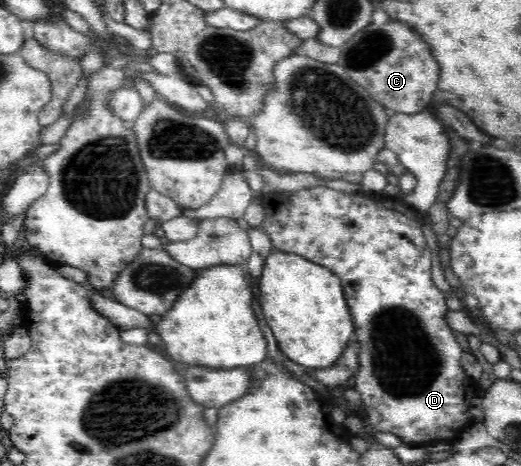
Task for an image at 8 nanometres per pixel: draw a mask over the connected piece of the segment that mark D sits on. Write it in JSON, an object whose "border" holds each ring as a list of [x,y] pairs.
{"border":[[[310,186],[298,191],[280,191],[274,197],[272,197],[272,192],[268,192],[268,195],[262,197],[262,201],[264,201],[266,212],[261,227],[268,234],[274,249],[304,256],[306,259],[312,260],[312,263],[320,264],[322,267],[329,269],[340,278],[346,297],[345,301],[347,301],[349,307],[349,315],[351,315],[353,321],[356,342],[359,343],[360,347],[357,355],[360,369],[354,376],[356,382],[354,389],[360,394],[364,403],[364,413],[366,413],[368,423],[374,429],[378,429],[378,432],[398,435],[404,445],[408,445],[408,443],[426,443],[426,445],[430,445],[430,443],[438,443],[438,441],[444,441],[444,439],[454,439],[456,441],[460,437],[460,431],[470,423],[470,418],[472,418],[470,406],[472,398],[479,388],[479,382],[466,375],[466,371],[462,367],[462,353],[464,353],[463,346],[465,343],[452,334],[452,328],[448,327],[444,318],[449,309],[444,294],[440,292],[440,289],[431,279],[432,255],[430,249],[426,246],[422,225],[410,215],[404,215],[400,211],[392,211],[390,207],[384,207],[384,205],[376,203],[374,197],[362,197],[362,192],[346,193],[327,186]]]}

